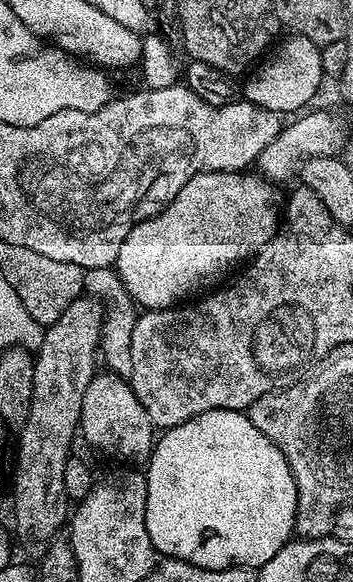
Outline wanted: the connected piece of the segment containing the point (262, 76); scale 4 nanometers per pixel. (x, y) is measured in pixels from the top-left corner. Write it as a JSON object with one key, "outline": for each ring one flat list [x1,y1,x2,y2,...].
{"outline":[[288,34,286,38,287,40,283,44,280,42,270,52,271,59,264,58,246,76,247,84,243,87,242,95,242,98,246,102,252,103,254,107,275,111,280,117,302,112,308,106,306,103,318,93,319,86,325,83,322,71,322,53,319,46,313,41,309,41,309,37]]}

